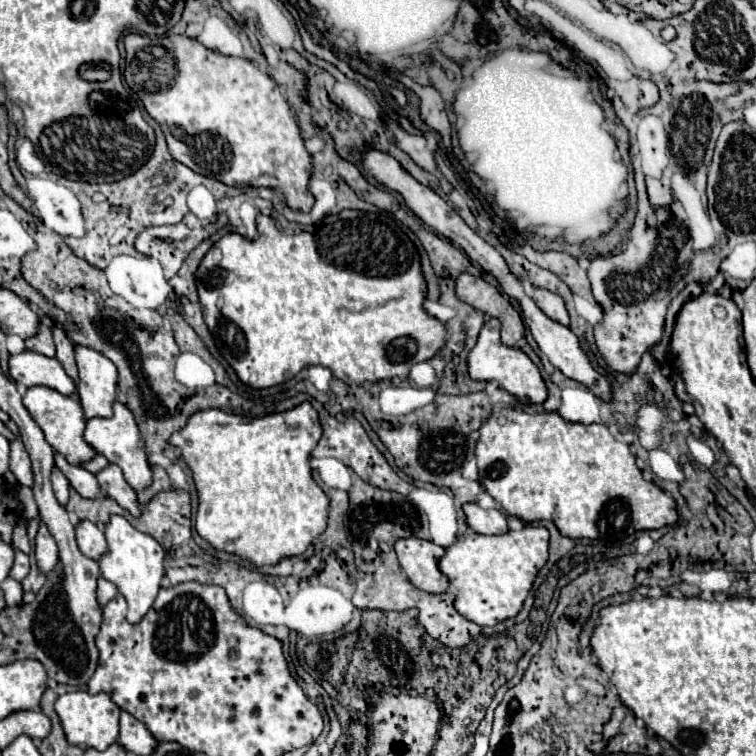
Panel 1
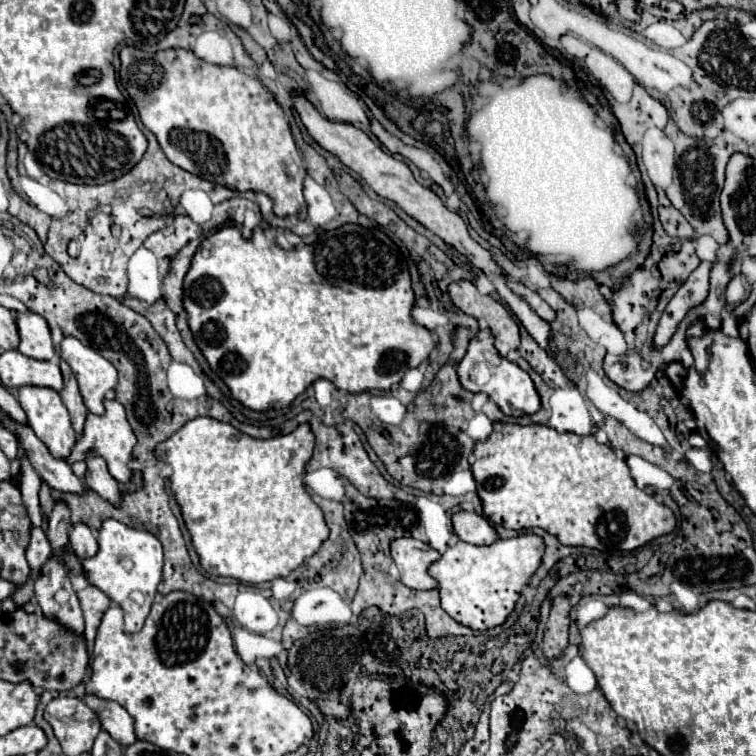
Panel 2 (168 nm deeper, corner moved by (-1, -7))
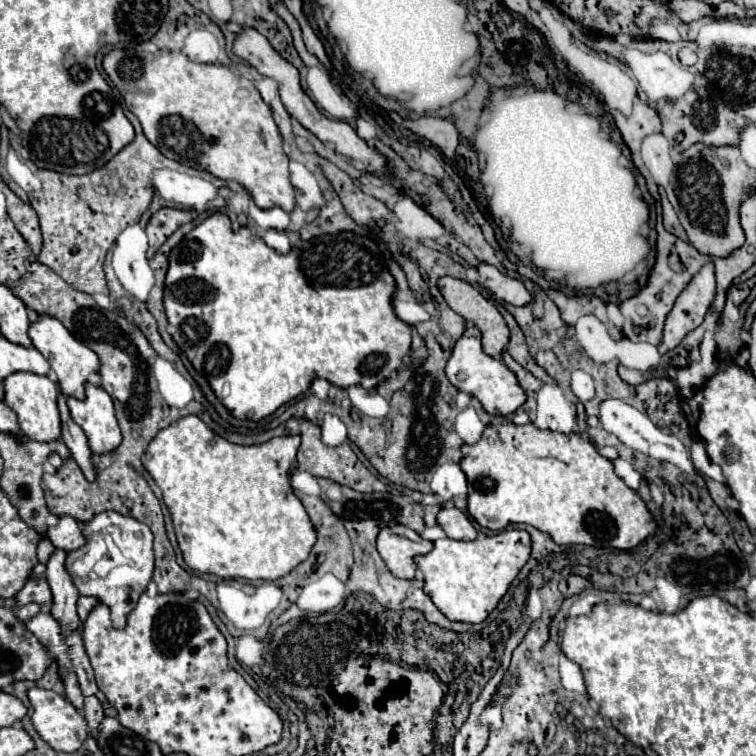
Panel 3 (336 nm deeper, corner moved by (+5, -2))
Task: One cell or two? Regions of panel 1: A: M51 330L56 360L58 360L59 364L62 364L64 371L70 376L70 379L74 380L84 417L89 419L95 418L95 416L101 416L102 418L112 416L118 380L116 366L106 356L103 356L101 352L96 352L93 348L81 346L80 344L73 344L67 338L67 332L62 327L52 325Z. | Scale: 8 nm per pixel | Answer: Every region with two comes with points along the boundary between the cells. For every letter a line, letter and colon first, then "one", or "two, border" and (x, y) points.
A: two, border (75, 345), (73, 347), (73, 356), (78, 373), (76, 387)

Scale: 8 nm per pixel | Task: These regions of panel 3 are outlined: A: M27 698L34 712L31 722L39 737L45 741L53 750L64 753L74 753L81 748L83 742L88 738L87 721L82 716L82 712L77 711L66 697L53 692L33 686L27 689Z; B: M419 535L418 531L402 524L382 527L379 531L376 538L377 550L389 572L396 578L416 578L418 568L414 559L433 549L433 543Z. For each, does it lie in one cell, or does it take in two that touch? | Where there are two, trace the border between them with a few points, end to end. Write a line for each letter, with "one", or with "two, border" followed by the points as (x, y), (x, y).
A: one
B: one

